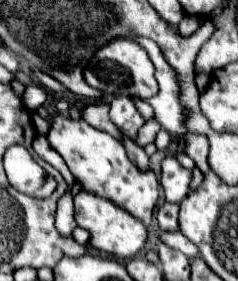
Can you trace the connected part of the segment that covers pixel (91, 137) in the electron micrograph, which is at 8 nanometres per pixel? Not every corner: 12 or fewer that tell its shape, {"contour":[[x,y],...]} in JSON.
{"contour":[[57,114],[49,144],[83,190],[145,226],[157,202],[151,168],[85,120]]}

